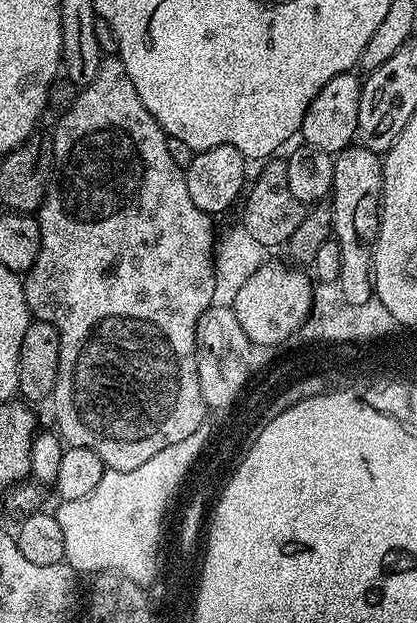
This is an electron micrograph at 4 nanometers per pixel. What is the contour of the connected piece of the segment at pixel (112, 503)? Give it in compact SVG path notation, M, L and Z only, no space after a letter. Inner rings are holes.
M197 430L192 432L192 436L180 440L180 444L172 444L152 460L147 460L145 464L140 464L140 468L131 470L111 470L107 469L103 473L100 484L88 492L88 496L80 496L76 500L59 501L56 517L60 524L61 531L64 532L64 552L65 561L71 571L83 570L89 576L97 576L107 572L120 574L128 580L142 580L146 576L148 550L157 542L157 528L159 515L162 515L162 506L165 506L166 498L174 488L174 483L182 478L183 471L186 470L187 463L194 458L198 449L203 444L204 432Z

